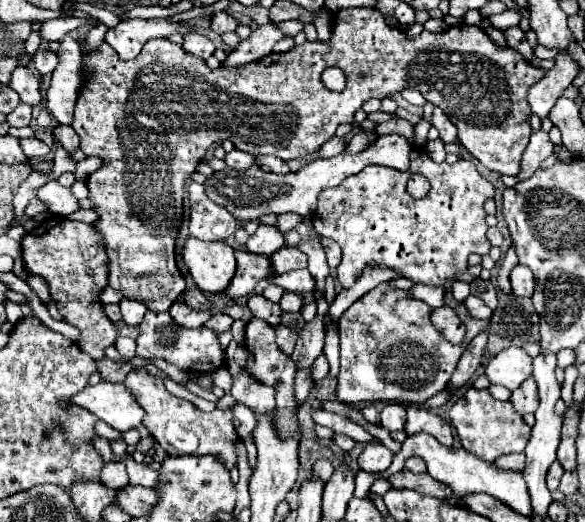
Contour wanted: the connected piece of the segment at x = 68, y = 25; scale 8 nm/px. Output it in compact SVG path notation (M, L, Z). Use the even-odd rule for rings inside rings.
M59 17L59 19L51 19L51 21L43 21L39 27L39 37L47 39L47 41L59 41L65 33L69 33L69 31L73 31L85 23L97 25L99 21L83 21L79 17L65 17L65 19Z

